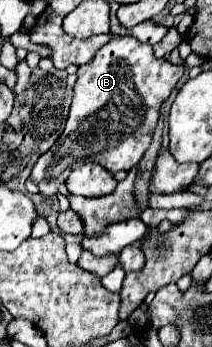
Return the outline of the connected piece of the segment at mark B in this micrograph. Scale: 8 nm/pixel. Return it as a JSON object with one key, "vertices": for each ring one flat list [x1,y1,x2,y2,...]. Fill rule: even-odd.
{"vertices":[[111,36,109,44,97,50,97,56,77,70,73,102,65,122,61,140,41,154,31,170,31,180,39,186,39,194,47,200,59,194,59,186,83,162,99,162,111,174,131,170,137,164,157,126,159,108,183,76,185,66,155,58,149,44,133,40,133,36]]}

